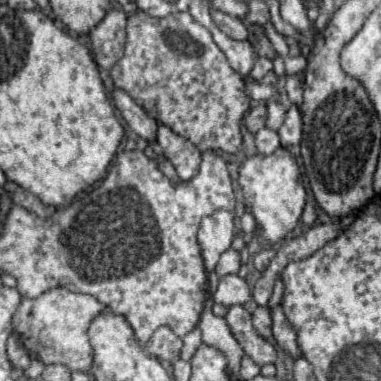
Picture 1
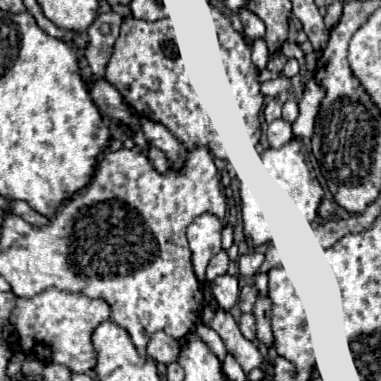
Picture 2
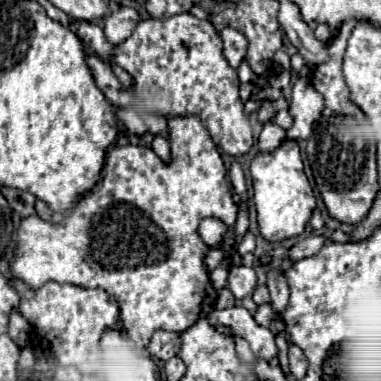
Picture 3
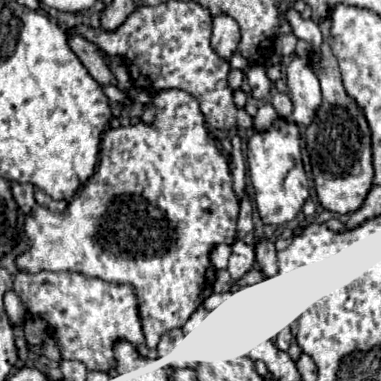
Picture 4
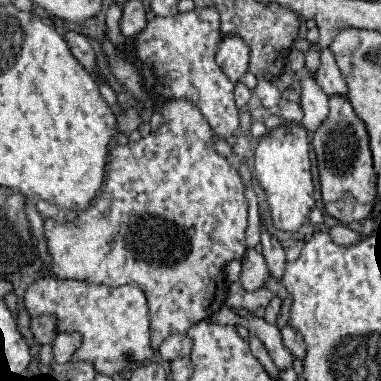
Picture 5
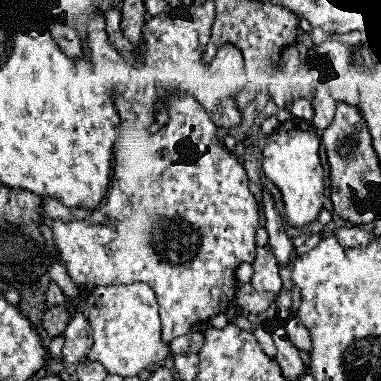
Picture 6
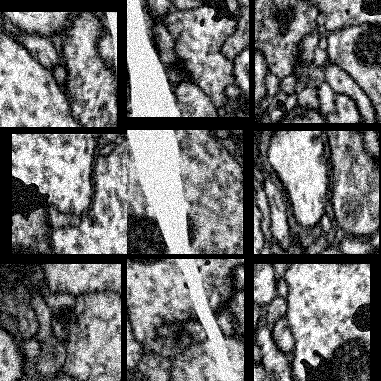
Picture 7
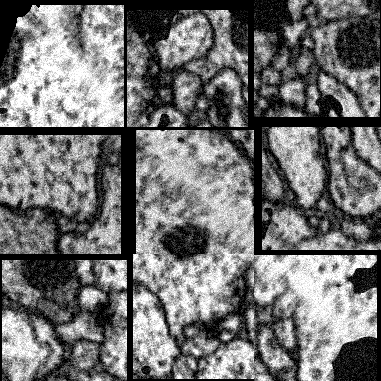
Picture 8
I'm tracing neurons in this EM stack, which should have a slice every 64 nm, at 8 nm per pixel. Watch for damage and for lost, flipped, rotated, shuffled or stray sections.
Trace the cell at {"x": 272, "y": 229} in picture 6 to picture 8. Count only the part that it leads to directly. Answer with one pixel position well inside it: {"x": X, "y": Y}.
{"x": 225, "y": 93}

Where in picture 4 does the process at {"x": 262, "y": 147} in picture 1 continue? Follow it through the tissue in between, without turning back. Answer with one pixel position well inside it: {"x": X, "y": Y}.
{"x": 265, "y": 117}

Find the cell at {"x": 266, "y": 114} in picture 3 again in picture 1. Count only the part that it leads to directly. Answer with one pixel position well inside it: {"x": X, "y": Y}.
{"x": 256, "y": 121}

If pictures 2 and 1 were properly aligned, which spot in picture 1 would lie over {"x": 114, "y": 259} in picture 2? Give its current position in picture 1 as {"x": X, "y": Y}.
{"x": 124, "y": 255}

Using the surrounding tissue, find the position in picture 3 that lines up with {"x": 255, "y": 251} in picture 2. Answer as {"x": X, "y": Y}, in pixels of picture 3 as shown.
{"x": 272, "y": 249}

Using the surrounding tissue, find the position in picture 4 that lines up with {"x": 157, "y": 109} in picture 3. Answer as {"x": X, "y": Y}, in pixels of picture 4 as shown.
{"x": 148, "y": 91}

